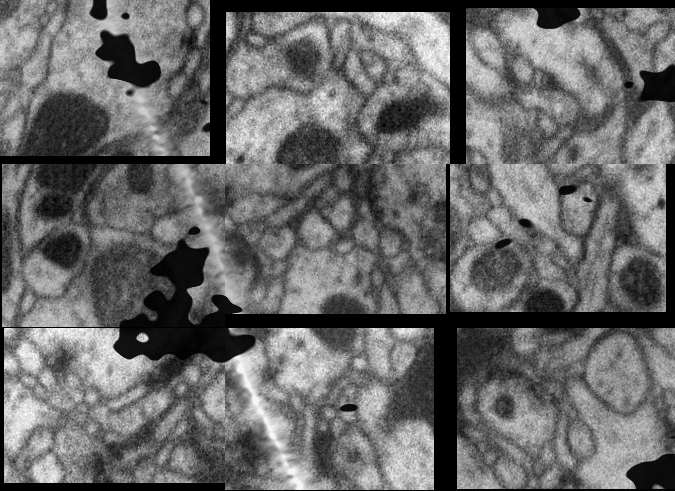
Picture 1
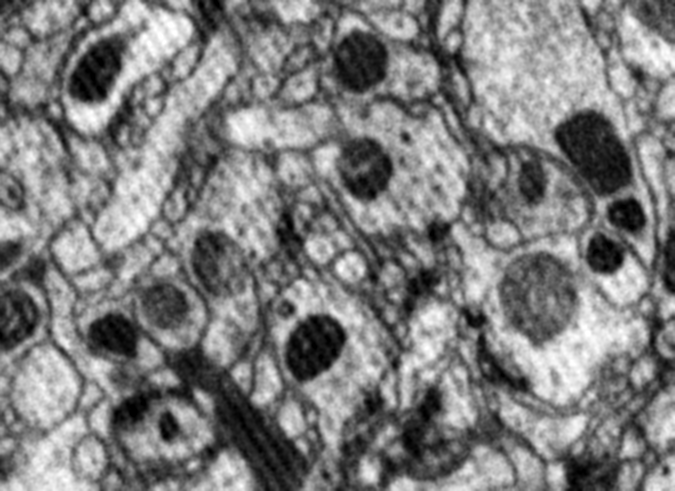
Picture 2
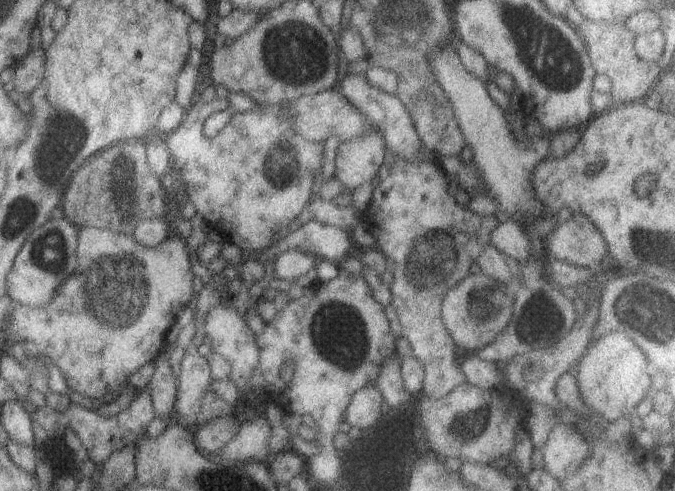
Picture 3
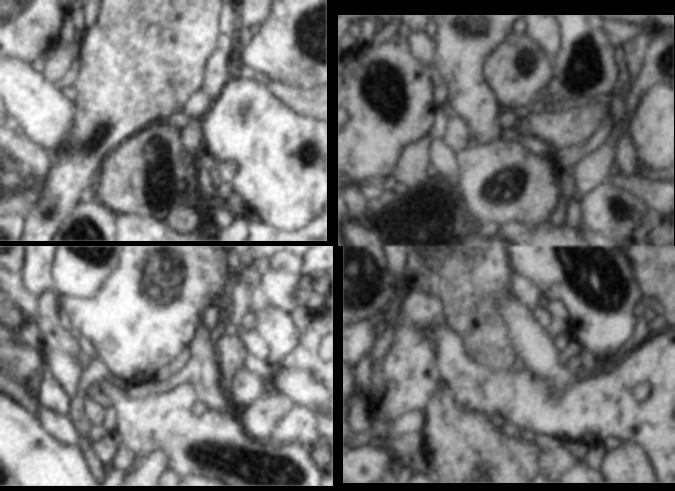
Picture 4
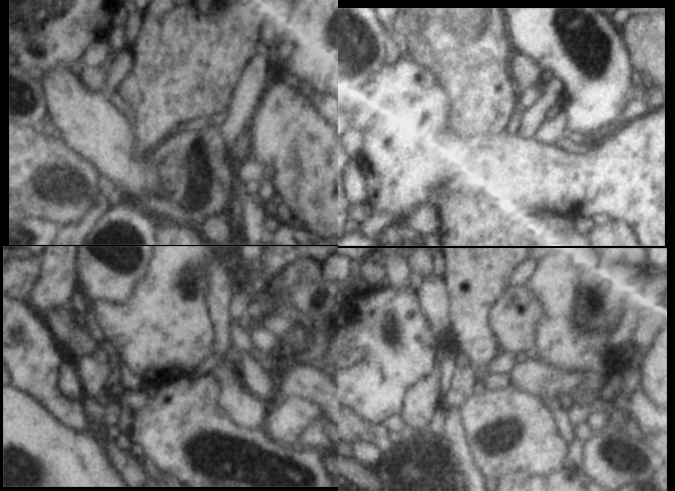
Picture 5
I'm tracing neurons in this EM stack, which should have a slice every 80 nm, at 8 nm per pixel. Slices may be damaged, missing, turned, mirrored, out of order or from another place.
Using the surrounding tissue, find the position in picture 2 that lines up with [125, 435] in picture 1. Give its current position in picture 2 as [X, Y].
[549, 445]

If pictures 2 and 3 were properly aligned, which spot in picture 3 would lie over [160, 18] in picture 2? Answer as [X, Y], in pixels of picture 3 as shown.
[491, 9]

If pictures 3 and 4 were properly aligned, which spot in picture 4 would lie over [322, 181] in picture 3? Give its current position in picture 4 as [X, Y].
[371, 404]

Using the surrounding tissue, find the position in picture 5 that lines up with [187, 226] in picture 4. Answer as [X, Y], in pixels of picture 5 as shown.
[222, 231]

